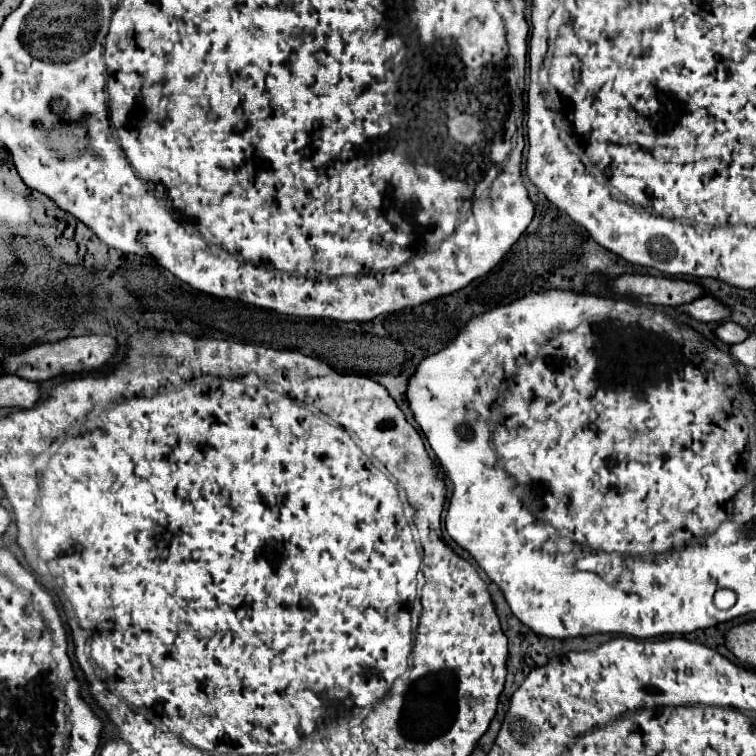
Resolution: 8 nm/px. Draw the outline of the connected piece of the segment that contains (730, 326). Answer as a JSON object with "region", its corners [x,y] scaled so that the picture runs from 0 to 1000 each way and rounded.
{"region":[[[963,425],[963,427],[955,427],[947,438],[947,446],[952,448],[952,451],[958,451],[958,454],[966,454],[966,456],[971,456],[971,454],[981,454],[981,451],[987,451],[989,448],[989,438],[981,438],[974,427],[968,427],[968,425]]]}

